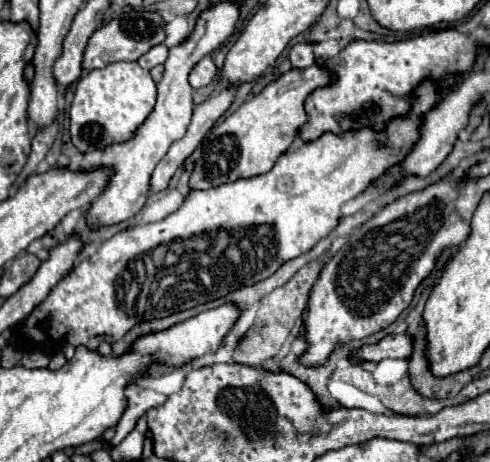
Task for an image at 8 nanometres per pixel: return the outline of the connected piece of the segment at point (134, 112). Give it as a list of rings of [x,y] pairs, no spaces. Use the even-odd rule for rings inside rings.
[[[115,62],[101,70],[91,70],[75,86],[75,98],[71,102],[71,140],[81,152],[103,148],[111,142],[123,142],[131,138],[133,130],[149,116],[155,106],[155,82],[149,70],[143,70],[137,62]],[[91,128],[99,128],[95,134]]]

